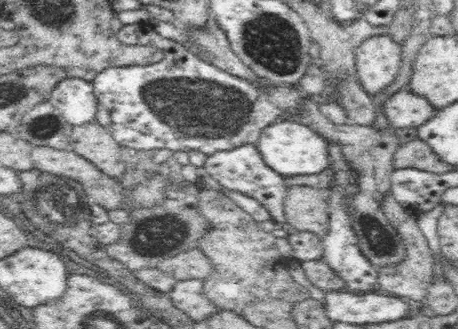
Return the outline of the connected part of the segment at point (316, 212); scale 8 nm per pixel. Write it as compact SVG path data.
M293 185L283 198L285 222L297 231L308 231L320 238L328 235L328 204L318 188Z

